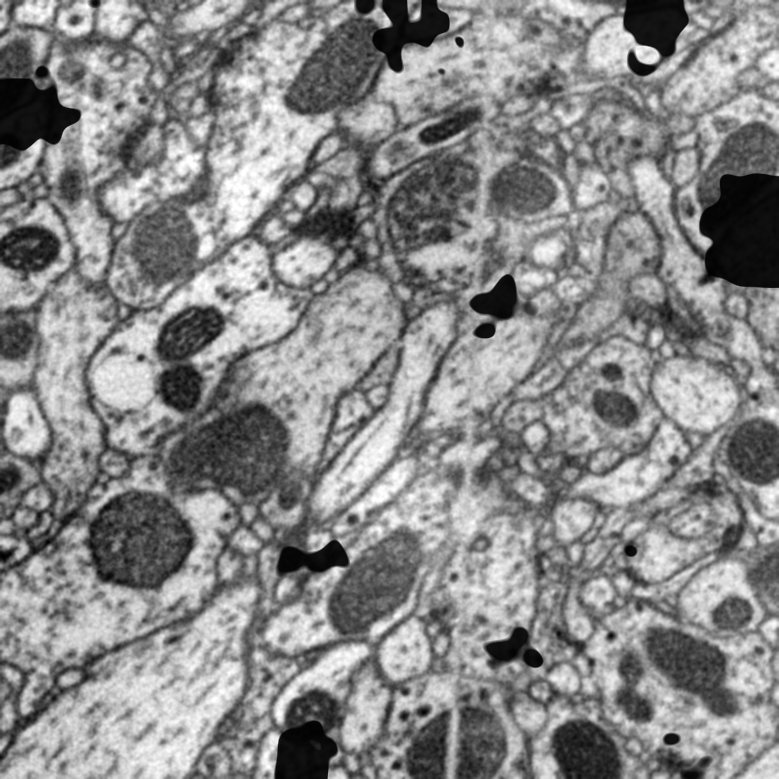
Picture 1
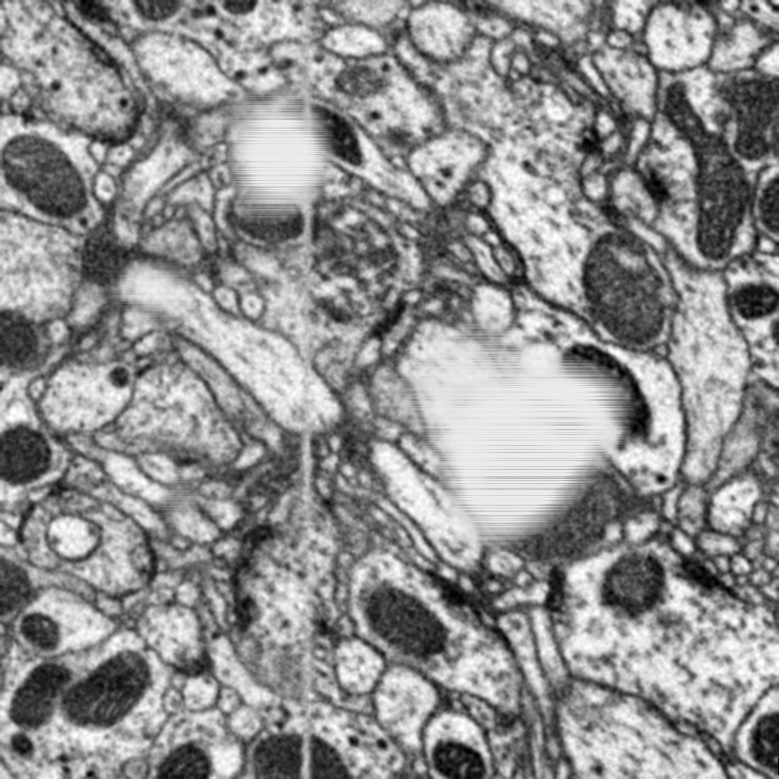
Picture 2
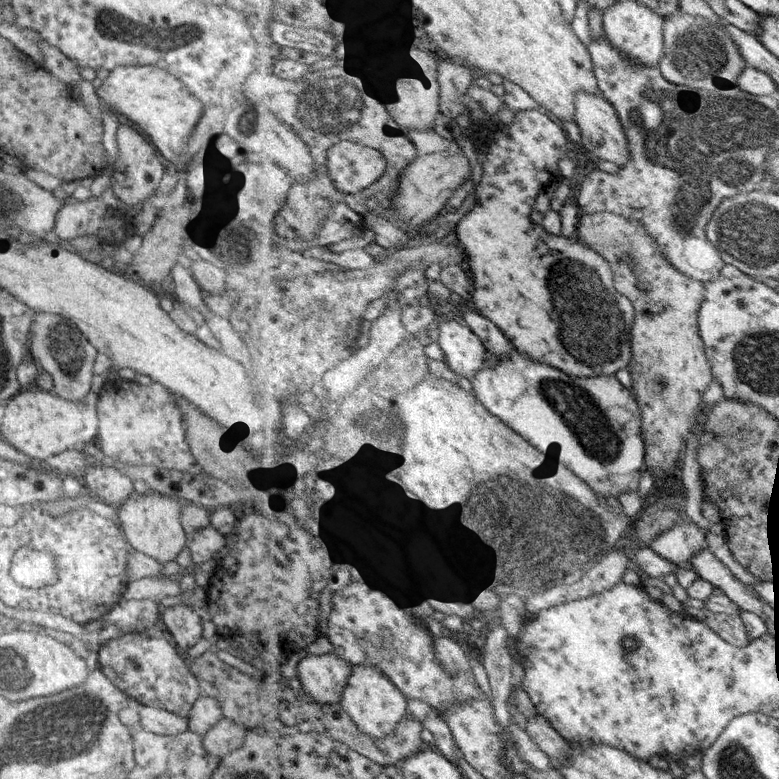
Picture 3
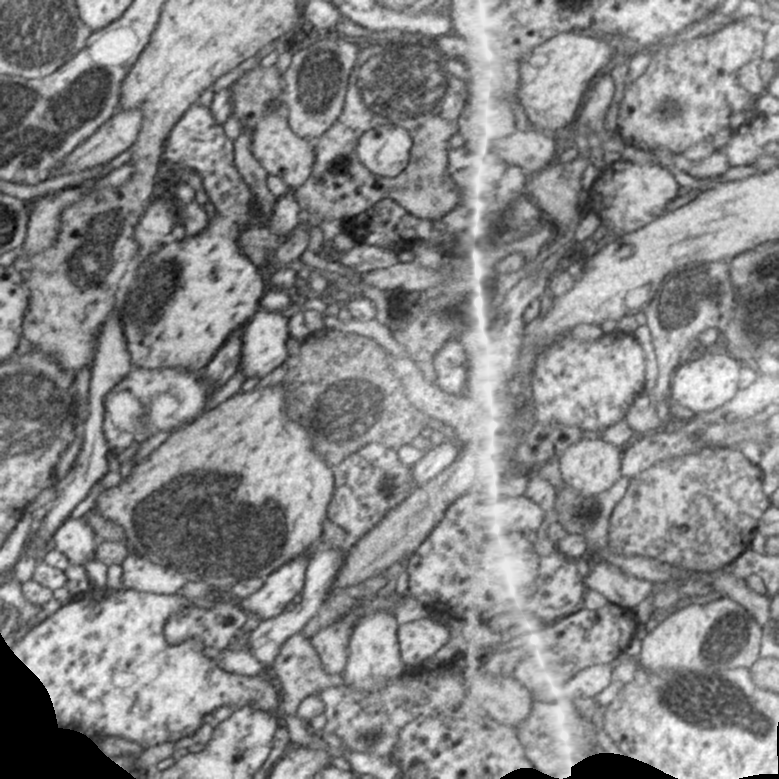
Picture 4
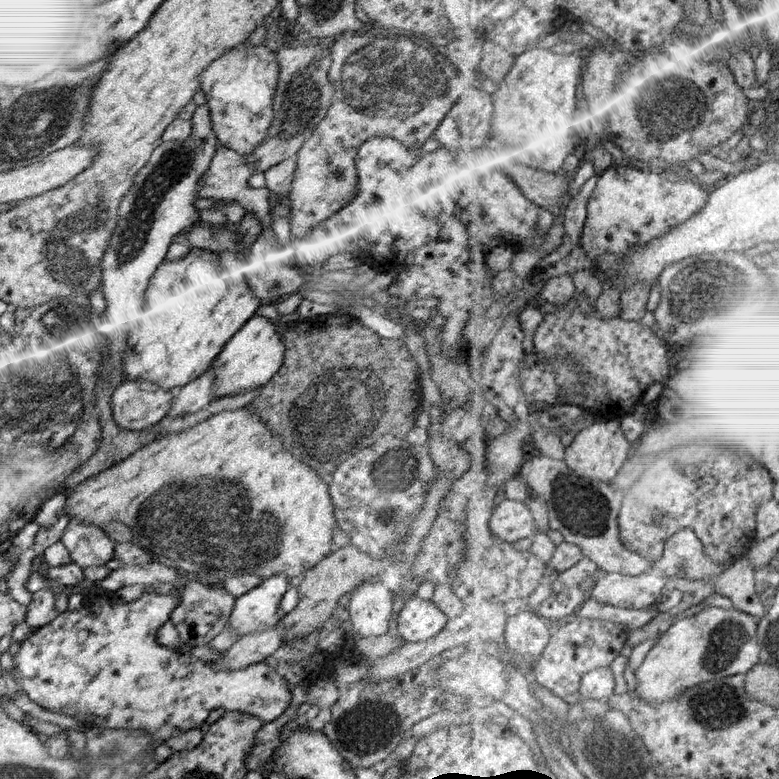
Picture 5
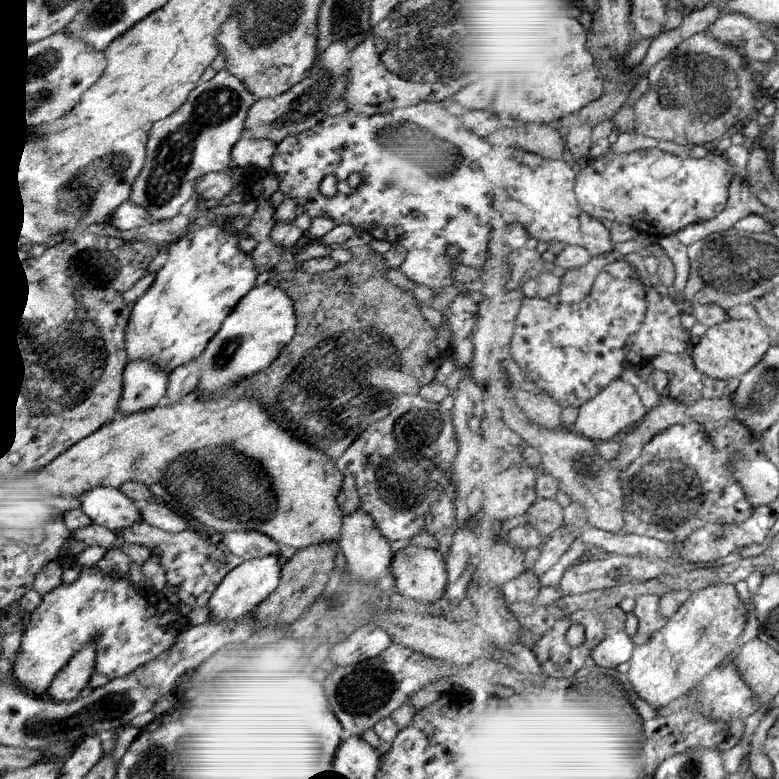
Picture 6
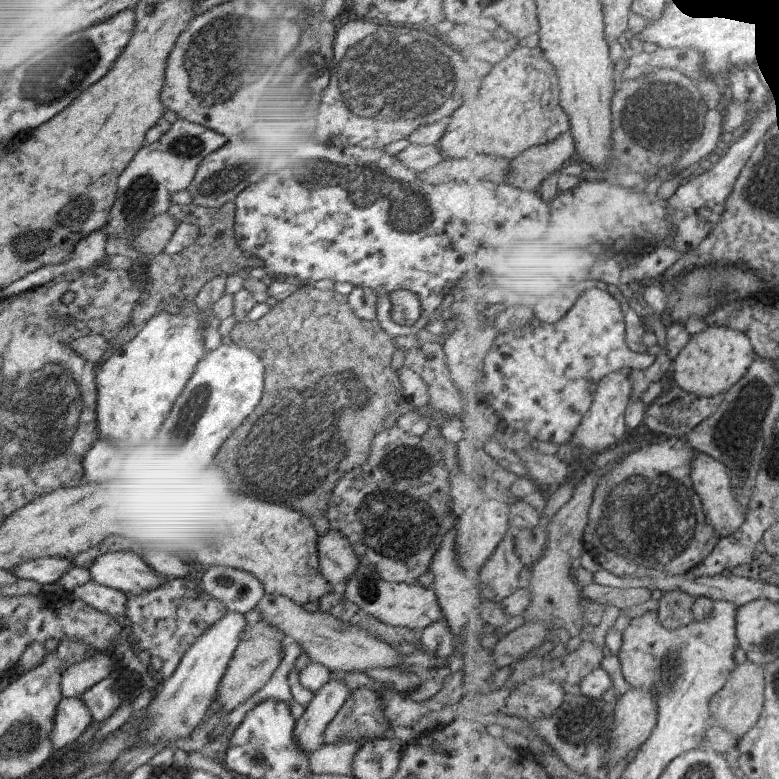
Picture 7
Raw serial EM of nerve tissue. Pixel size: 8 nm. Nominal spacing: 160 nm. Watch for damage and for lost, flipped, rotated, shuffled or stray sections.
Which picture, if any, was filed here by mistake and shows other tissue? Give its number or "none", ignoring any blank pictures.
none

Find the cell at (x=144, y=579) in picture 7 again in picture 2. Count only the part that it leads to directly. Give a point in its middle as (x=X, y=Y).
(x=731, y=507)

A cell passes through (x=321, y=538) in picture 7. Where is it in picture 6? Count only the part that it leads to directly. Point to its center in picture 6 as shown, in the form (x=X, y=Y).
(x=368, y=555)

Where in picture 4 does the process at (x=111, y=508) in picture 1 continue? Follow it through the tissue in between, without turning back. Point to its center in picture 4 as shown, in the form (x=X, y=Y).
(x=100, y=668)

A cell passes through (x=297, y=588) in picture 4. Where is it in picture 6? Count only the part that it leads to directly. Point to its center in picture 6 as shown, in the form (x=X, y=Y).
(x=247, y=586)

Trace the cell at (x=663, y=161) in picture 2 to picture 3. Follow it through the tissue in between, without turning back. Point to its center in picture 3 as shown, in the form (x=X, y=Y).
(x=690, y=149)

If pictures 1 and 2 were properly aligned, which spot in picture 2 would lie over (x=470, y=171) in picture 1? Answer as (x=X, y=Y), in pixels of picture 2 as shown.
(x=319, y=197)

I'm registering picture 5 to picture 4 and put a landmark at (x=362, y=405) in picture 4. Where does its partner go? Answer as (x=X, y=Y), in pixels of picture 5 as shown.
(x=366, y=398)

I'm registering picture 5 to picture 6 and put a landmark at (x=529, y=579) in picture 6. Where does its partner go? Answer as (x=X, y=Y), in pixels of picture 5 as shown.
(x=521, y=610)

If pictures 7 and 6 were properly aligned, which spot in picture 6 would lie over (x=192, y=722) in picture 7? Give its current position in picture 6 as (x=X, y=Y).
(x=201, y=676)

